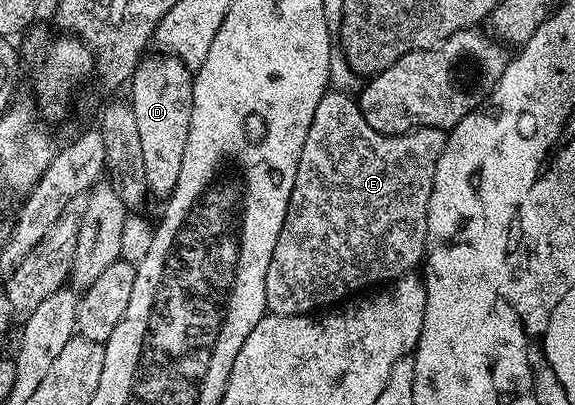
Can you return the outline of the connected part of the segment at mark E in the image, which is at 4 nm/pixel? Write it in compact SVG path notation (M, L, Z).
M329 91L323 99L319 99L319 107L315 107L315 119L311 119L311 127L307 131L307 143L303 143L303 155L299 155L299 167L295 171L295 187L291 187L291 203L287 203L287 219L283 219L279 239L271 255L271 267L267 267L265 307L272 316L303 317L314 311L336 306L350 295L364 290L361 289L364 285L377 287L382 283L392 283L405 273L414 272L422 264L425 256L427 211L435 183L435 167L439 163L439 155L443 155L446 130L415 127L409 133L396 133L395 135L380 133L369 126L367 119L363 119L360 104L354 98L352 101L349 97L351 97L350 94L345 91Z

